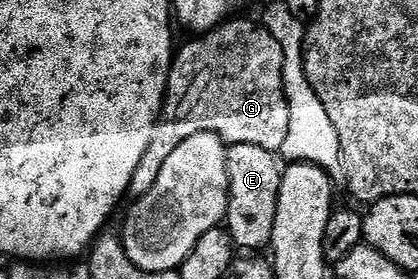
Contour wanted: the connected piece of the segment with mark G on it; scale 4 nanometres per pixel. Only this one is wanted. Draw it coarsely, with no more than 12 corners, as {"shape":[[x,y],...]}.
{"shape":[[225,20],[175,55],[172,118],[180,139],[282,148],[284,53],[263,25]]}

